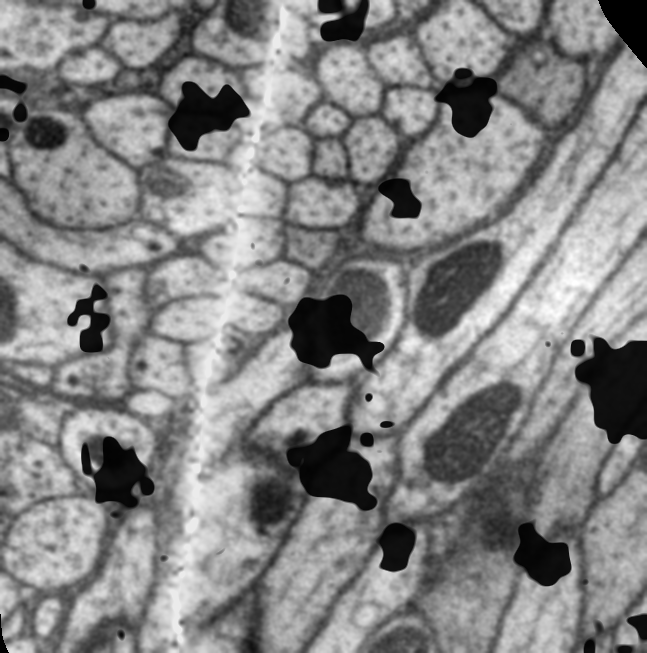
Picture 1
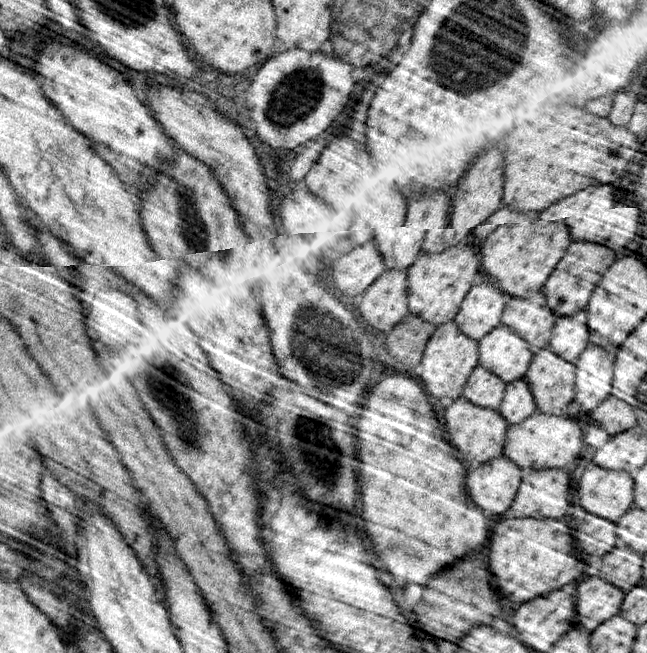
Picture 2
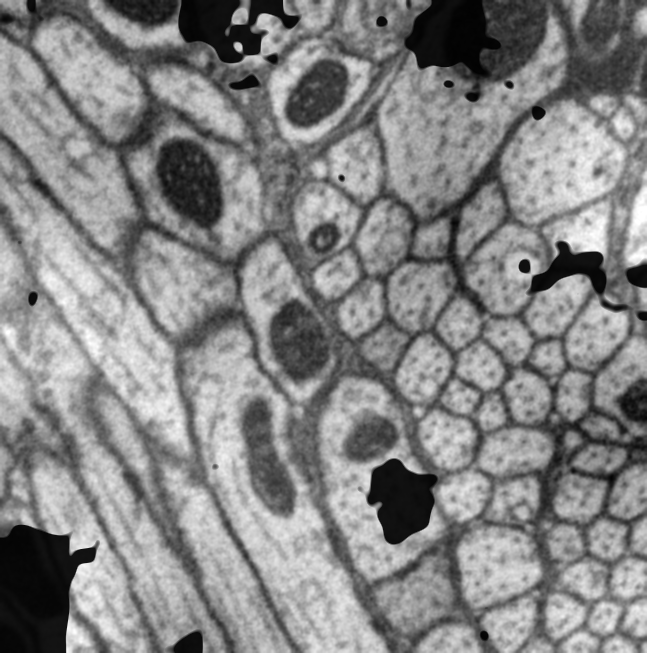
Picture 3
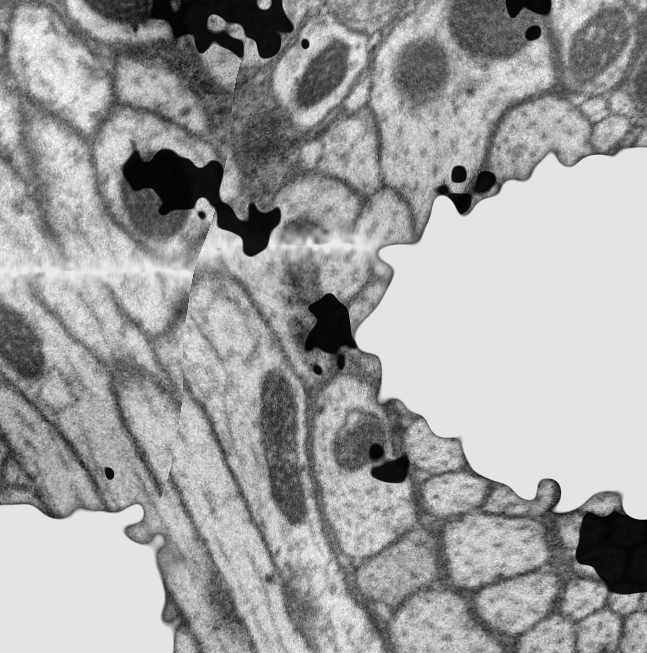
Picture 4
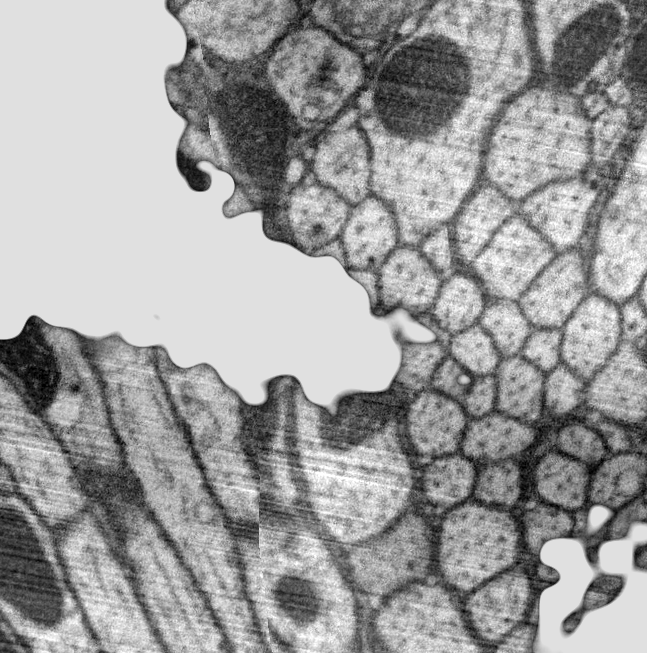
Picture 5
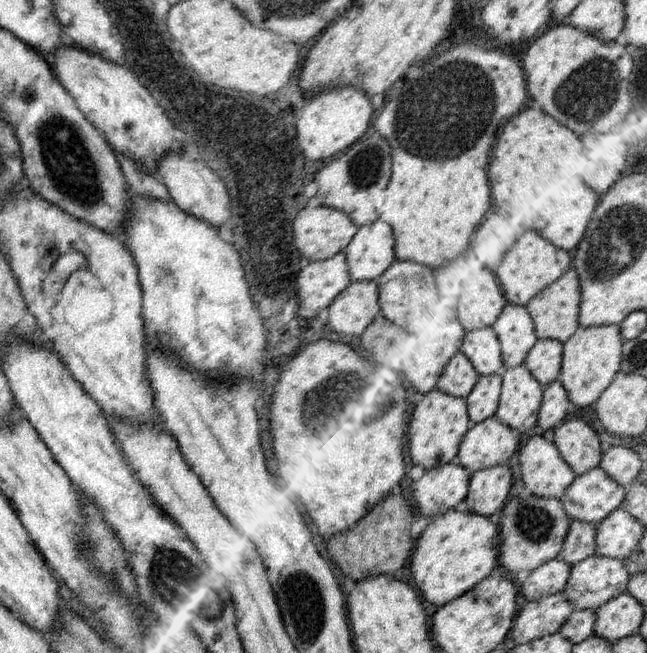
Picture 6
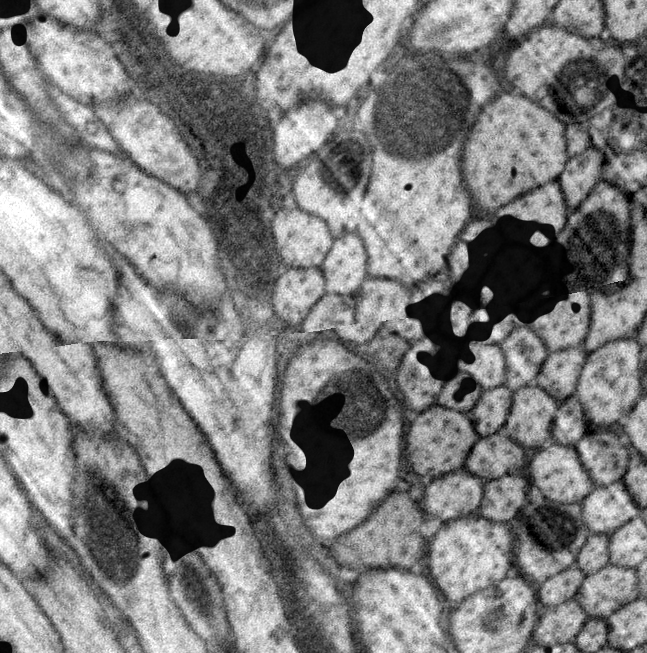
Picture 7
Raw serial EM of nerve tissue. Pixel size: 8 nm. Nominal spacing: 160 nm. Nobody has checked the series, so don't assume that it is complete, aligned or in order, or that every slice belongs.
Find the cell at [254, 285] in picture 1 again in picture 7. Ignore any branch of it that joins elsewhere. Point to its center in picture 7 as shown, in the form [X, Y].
[333, 320]

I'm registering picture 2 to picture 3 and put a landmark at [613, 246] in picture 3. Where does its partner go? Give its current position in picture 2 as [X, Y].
[634, 221]

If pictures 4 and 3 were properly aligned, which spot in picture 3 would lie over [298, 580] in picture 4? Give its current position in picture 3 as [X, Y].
[284, 587]

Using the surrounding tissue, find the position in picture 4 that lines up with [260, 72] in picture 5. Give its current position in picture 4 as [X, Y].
[269, 78]

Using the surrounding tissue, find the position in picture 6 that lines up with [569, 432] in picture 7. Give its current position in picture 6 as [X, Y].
[549, 422]

